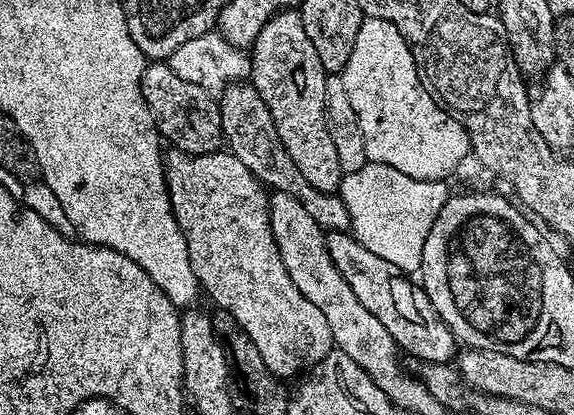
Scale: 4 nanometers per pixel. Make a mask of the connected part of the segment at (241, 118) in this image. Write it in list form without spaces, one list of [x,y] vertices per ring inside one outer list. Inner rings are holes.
[[[251,82],[228,83],[218,96],[217,102],[226,150],[235,155],[237,161],[245,165],[245,169],[252,171],[260,183],[266,185],[272,192],[284,191],[297,197],[297,201],[305,205],[309,217],[313,217],[313,221],[317,221],[317,225],[322,227],[324,232],[350,232],[351,223],[346,205],[338,194],[313,189],[313,185],[309,185],[309,181],[301,177],[301,169],[293,165],[293,157],[289,157],[285,145],[281,145],[281,137],[277,137],[277,125],[273,125],[273,117],[269,117],[269,105],[261,101],[261,93],[257,93]]]

